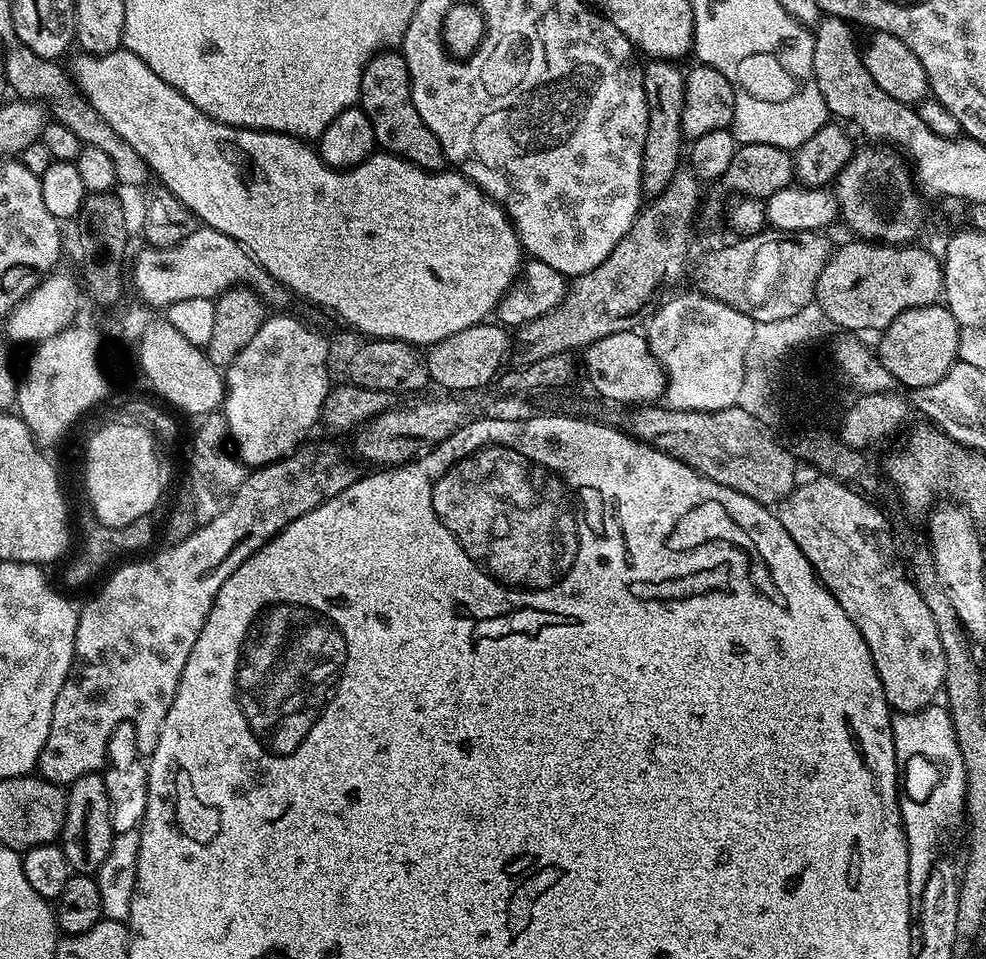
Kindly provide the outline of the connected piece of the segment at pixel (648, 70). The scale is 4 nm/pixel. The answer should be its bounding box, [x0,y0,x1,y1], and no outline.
[640,60,686,198]

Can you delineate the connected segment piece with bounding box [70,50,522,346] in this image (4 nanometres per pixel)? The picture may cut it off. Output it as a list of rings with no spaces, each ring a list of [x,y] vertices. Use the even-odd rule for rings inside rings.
[[[117,50],[105,56],[80,54],[70,67],[70,76],[80,96],[88,100],[94,111],[110,126],[118,138],[127,144],[148,163],[149,173],[160,180],[167,191],[172,192],[185,206],[195,214],[201,225],[218,230],[234,242],[243,246],[245,252],[265,268],[271,276],[287,288],[293,297],[301,296],[328,312],[333,312],[344,324],[349,324],[364,338],[373,340],[401,340],[417,346],[431,346],[442,342],[442,338],[450,338],[450,334],[458,334],[458,330],[466,330],[475,324],[485,323],[488,316],[500,307],[500,299],[508,293],[510,285],[520,275],[522,267],[522,249],[520,239],[516,237],[516,227],[508,219],[504,209],[493,202],[478,185],[467,180],[455,170],[427,172],[424,168],[414,166],[401,156],[392,156],[383,150],[362,161],[358,166],[337,170],[320,157],[319,151],[309,141],[300,140],[296,136],[288,136],[284,132],[261,132],[257,128],[232,128],[217,120],[211,120],[194,102],[190,102],[181,92],[174,90],[138,54],[127,50]]]

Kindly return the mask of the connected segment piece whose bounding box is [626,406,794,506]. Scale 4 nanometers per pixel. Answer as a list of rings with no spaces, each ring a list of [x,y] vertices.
[[[640,406],[628,416],[626,431],[641,444],[651,444],[659,452],[673,456],[706,478],[738,490],[765,506],[779,505],[792,493],[791,460],[780,454],[772,437],[751,416],[742,412],[716,415],[689,415],[685,409],[669,406]]]

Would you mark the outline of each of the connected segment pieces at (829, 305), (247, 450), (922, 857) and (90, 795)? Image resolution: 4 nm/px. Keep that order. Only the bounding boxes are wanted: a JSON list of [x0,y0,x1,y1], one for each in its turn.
[[815,238,944,334],[222,315,330,470],[892,706,965,902],[60,773,114,875]]

